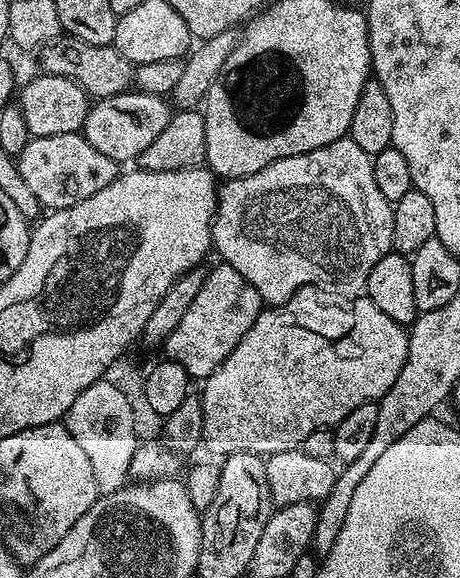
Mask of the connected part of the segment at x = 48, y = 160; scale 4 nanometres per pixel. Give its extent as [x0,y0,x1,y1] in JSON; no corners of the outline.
[16,133,119,211]

